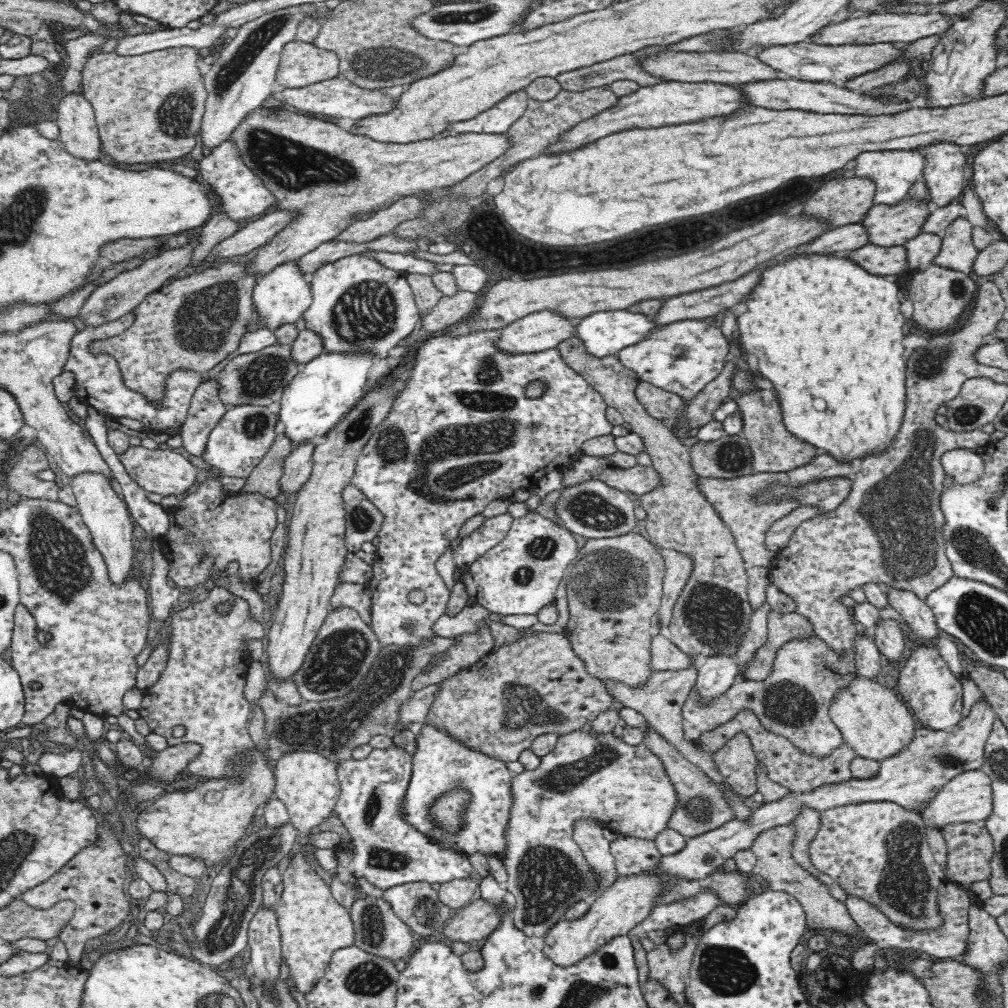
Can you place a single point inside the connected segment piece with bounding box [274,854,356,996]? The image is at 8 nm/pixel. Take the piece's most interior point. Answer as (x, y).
(312, 925)

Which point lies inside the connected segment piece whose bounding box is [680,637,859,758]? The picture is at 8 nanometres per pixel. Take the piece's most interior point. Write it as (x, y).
(794, 701)

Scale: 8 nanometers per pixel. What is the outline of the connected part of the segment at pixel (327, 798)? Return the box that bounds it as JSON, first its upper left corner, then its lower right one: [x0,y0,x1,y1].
[275,750,340,836]

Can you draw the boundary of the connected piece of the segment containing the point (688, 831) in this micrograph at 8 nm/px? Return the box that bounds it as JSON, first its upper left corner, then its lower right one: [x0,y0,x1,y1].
[643,723,742,839]

